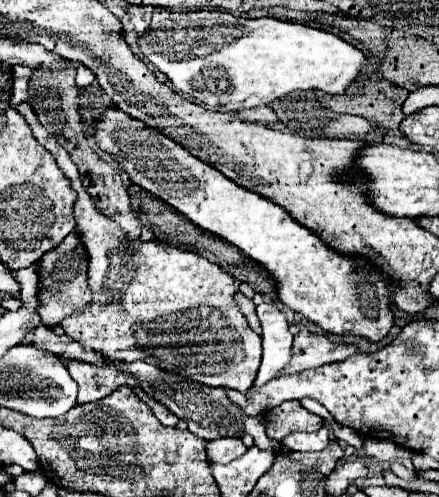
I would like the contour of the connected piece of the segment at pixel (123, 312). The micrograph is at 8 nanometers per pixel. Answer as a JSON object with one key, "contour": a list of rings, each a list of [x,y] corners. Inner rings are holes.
{"contour":[[[22,102],[16,108],[26,118],[26,122],[30,122],[38,142],[56,158],[60,170],[70,176],[74,190],[78,192],[74,218],[76,230],[82,234],[82,242],[90,256],[88,284],[92,288],[92,304],[90,308],[72,314],[60,324],[66,334],[82,346],[94,348],[104,358],[120,362],[142,360],[206,386],[212,384],[234,388],[246,394],[260,366],[262,338],[250,330],[244,314],[238,310],[232,298],[236,292],[234,278],[218,264],[208,262],[192,250],[162,246],[156,240],[128,240],[114,222],[106,220],[94,208],[94,202],[84,190],[68,152],[58,144],[56,136],[42,128],[32,106]],[[206,342],[220,342],[220,350],[204,350],[204,360],[150,358],[150,354],[156,350],[200,346]]]}

